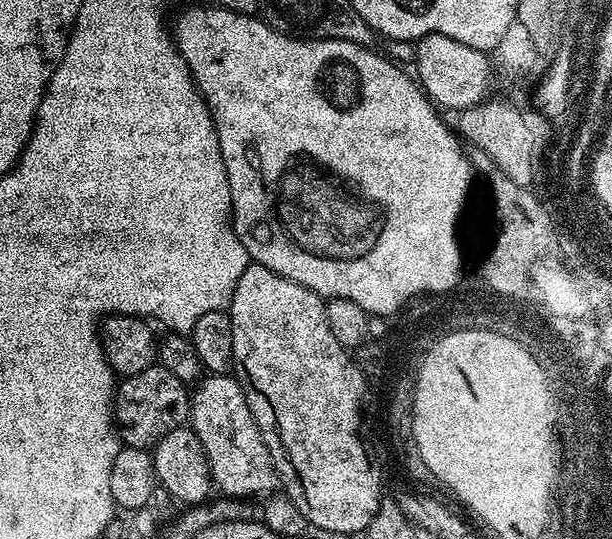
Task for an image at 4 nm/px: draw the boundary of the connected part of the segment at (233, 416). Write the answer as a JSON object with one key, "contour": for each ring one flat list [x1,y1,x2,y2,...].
{"contour":[[206,374,192,388,188,422,205,450,209,478,222,496,259,497,255,495,278,486,279,476,271,453,247,405,247,397,232,374]]}

